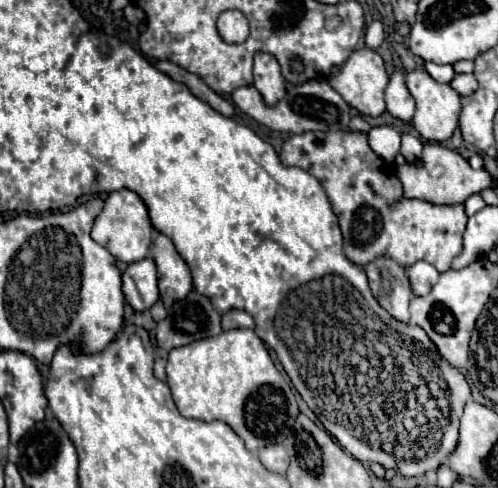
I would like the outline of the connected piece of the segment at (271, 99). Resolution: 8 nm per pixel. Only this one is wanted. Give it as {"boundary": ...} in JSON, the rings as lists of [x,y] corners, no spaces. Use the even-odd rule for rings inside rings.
{"boundary":[[[264,53],[256,55],[254,87],[262,93],[262,97],[268,105],[272,105],[284,97],[286,81],[282,77],[280,65],[276,63],[276,59],[272,59],[272,55],[264,55]]]}

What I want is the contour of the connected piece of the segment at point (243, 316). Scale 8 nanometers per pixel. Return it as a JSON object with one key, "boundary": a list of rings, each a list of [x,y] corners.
{"boundary":[[[230,309],[228,313],[222,315],[222,329],[232,329],[232,327],[254,327],[254,321],[246,311]]]}

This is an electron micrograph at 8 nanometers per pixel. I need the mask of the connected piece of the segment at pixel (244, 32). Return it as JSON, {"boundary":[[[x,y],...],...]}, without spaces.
{"boundary":[[[228,11],[218,19],[218,33],[228,43],[242,43],[248,37],[248,19],[240,11]]]}

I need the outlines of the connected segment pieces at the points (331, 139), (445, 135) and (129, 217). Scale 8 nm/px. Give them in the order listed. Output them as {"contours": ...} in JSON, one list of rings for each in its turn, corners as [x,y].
{"contours":[[[[308,131],[308,133],[292,135],[290,139],[286,139],[284,145],[282,145],[282,151],[280,151],[280,159],[282,159],[284,165],[300,165],[300,167],[304,167],[310,175],[314,175],[314,177],[322,183],[322,187],[324,187],[324,191],[326,191],[330,203],[332,203],[332,209],[334,209],[334,213],[336,213],[336,217],[338,217],[338,221],[340,221],[340,229],[342,229],[342,235],[344,235],[344,253],[346,253],[346,257],[348,257],[350,261],[354,261],[354,263],[358,263],[360,267],[364,267],[364,265],[370,263],[372,259],[376,259],[376,257],[380,257],[380,255],[388,255],[388,257],[396,259],[396,263],[400,263],[402,267],[408,267],[408,265],[412,265],[412,263],[416,263],[416,261],[428,261],[428,263],[434,265],[440,273],[442,273],[442,271],[448,271],[452,259],[454,259],[456,255],[460,255],[460,251],[462,251],[462,235],[464,235],[466,219],[468,219],[466,213],[464,213],[464,205],[462,205],[462,203],[458,203],[458,205],[432,205],[432,203],[424,203],[424,201],[420,201],[420,199],[402,199],[402,183],[400,183],[398,177],[394,175],[394,169],[388,167],[388,165],[384,165],[380,159],[378,159],[378,163],[376,163],[376,161],[374,161],[374,163],[364,163],[364,149],[370,149],[368,139],[366,139],[366,133],[354,133],[354,131]]],[[[424,69],[410,71],[406,77],[406,85],[408,85],[412,97],[416,99],[416,113],[412,117],[414,129],[426,141],[436,141],[436,143],[448,141],[452,137],[454,129],[458,127],[458,117],[460,117],[460,109],[462,109],[460,93],[456,89],[452,89],[448,83],[434,81]]],[[[120,189],[110,193],[102,213],[96,217],[96,223],[92,227],[92,239],[102,247],[106,247],[122,263],[134,263],[144,259],[148,255],[152,241],[152,223],[148,217],[148,207],[130,189]]]]}

